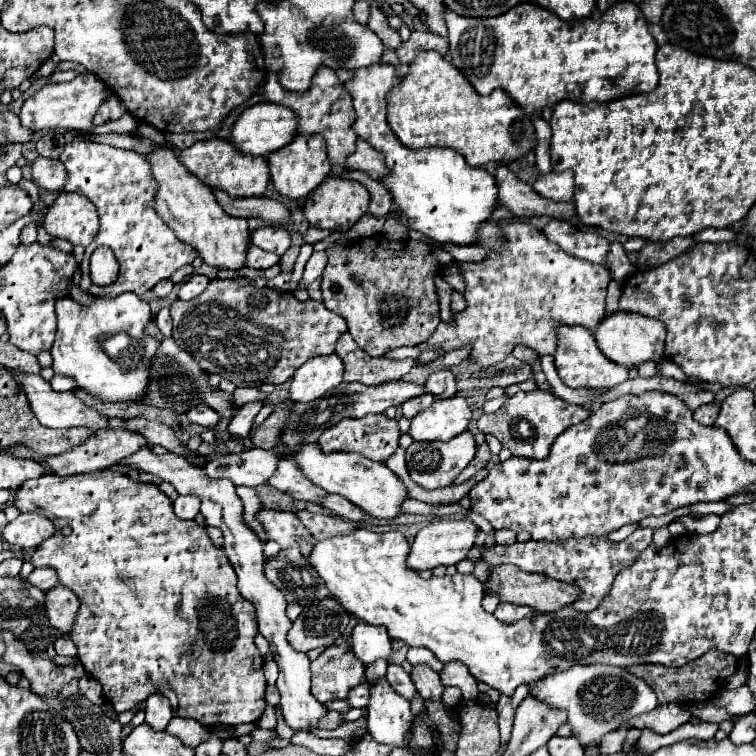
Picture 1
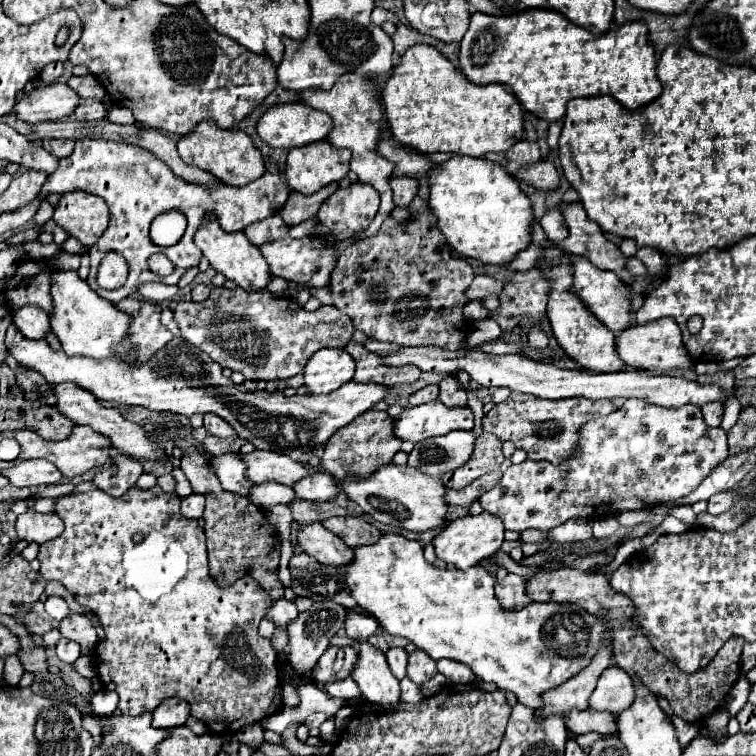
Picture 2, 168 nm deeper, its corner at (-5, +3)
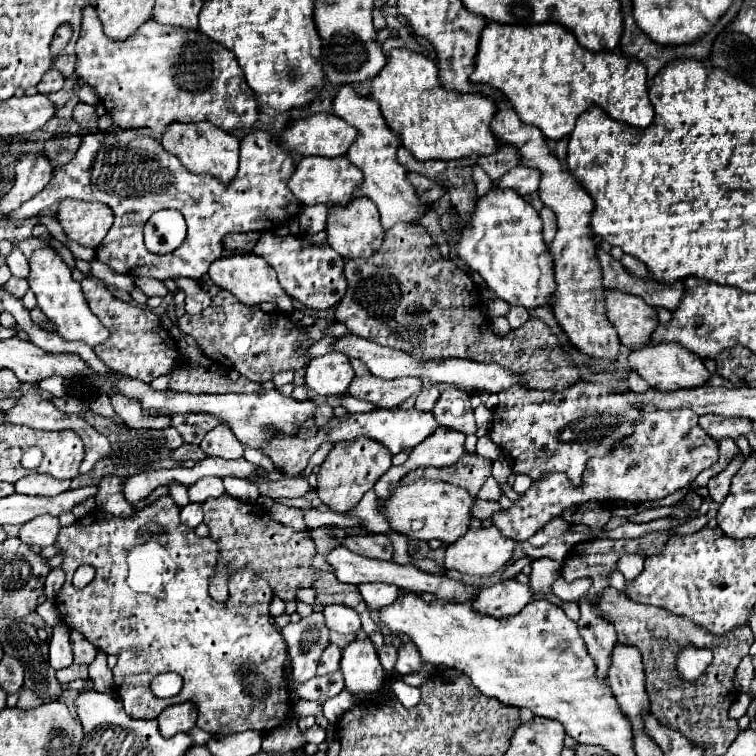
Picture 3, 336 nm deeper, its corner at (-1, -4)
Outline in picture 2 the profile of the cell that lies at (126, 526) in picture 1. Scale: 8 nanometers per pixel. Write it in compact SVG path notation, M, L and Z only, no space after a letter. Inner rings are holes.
M81 482L79 486L75 486L75 490L71 494L59 496L55 498L55 506L57 506L57 514L65 520L65 530L61 536L57 536L55 540L49 540L41 546L37 560L41 562L41 576L45 580L59 580L71 594L73 598L89 608L93 614L97 614L103 630L105 630L105 638L99 640L97 644L97 652L95 652L95 660L97 660L97 672L99 672L99 680L103 684L105 690L113 690L119 694L119 710L125 716L139 716L145 712L153 712L157 708L157 704L163 698L169 696L177 696L185 702L189 702L191 706L191 716L205 722L205 726L213 732L213 734L235 734L237 730L241 730L243 726L249 724L257 724L259 720L265 720L267 716L275 714L281 710L283 702L281 702L281 684L279 684L279 672L277 672L277 654L273 652L269 640L259 638L257 634L257 626L261 622L261 618L265 616L265 608L271 602L271 596L259 586L257 580L253 580L251 576L243 576L239 578L235 584L221 588L211 576L209 576L209 562L207 562L207 548L205 548L205 532L203 528L197 524L197 520L189 520L179 512L179 496L177 494L165 494L159 486L153 486L149 490L141 490L137 486L129 488L121 498L109 496L107 492L99 490L93 482Z

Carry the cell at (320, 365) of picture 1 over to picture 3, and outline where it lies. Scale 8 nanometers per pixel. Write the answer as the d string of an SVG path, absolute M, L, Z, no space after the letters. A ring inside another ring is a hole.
M331 351L329 355L317 357L307 365L305 385L321 397L339 395L347 391L353 379L353 373L355 371L349 363L349 357L337 351Z

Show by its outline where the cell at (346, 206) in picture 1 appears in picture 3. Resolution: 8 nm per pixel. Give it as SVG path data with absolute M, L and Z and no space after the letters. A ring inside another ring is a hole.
M357 197L351 205L347 207L333 207L329 209L329 219L327 219L327 237L329 245L345 259L357 259L357 257L369 257L381 249L381 239L385 237L385 229L381 227L379 221L379 211L373 205L373 201L365 197Z

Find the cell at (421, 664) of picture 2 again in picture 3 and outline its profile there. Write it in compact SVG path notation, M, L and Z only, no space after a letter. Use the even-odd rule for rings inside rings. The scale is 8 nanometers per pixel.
M405 643L397 647L397 663L395 669L399 675L407 675L407 673L415 673L421 667L421 655L417 651L417 647L413 647L413 643Z

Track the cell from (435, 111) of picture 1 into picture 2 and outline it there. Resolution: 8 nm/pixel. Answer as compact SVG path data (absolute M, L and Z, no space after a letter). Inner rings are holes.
M415 44L403 56L399 66L389 76L383 92L383 106L389 128L397 142L413 146L419 152L455 152L467 156L485 156L489 152L505 152L513 144L523 140L525 120L523 108L517 98L503 84L477 86L469 82L449 58L445 58L435 46Z

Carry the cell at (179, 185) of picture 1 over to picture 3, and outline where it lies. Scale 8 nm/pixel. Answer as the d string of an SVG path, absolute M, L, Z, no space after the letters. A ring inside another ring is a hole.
M233 255L233 257L217 259L209 267L209 277L217 287L227 289L229 293L233 293L243 305L259 305L263 301L271 301L283 313L293 311L293 299L279 285L277 273L273 271L273 267L265 259L261 259L259 255Z

